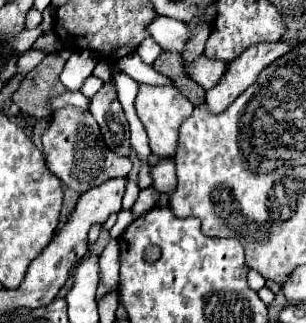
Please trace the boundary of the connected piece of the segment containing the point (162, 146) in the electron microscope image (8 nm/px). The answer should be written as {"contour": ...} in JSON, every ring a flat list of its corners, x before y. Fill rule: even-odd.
{"contour":[[139,85,139,95,135,99,135,111,137,117,141,119,147,137,149,137,149,147,153,155,157,157,173,157,177,149,177,131,181,123,193,113,193,105,187,101,187,97,181,95,179,89,171,87,155,87,155,85]]}

